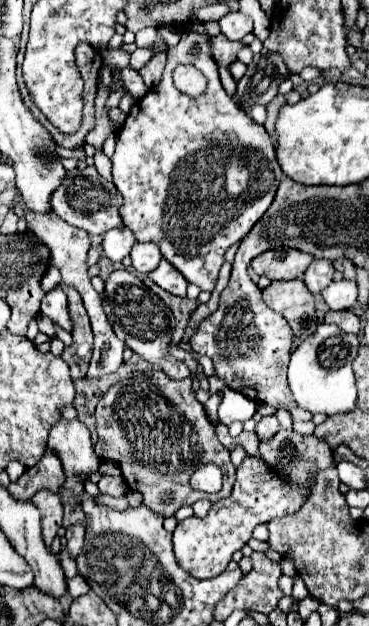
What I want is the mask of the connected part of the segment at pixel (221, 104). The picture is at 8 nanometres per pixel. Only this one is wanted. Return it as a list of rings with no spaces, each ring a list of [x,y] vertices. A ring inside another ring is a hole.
[[[184,32],[182,40],[174,48],[168,48],[168,64],[160,84],[148,90],[148,94],[132,106],[116,138],[112,176],[124,198],[124,226],[134,232],[138,242],[158,244],[162,256],[178,272],[182,272],[190,284],[196,284],[202,292],[212,292],[218,270],[224,264],[226,248],[240,242],[242,236],[246,236],[246,232],[250,232],[250,228],[262,218],[276,196],[280,180],[284,178],[274,158],[274,144],[274,136],[270,136],[264,126],[248,118],[224,92],[218,78],[218,66],[210,50],[210,36]],[[192,44],[200,46],[198,54],[188,52]],[[178,64],[192,64],[206,76],[208,88],[204,94],[194,98],[174,86],[172,70]]]

